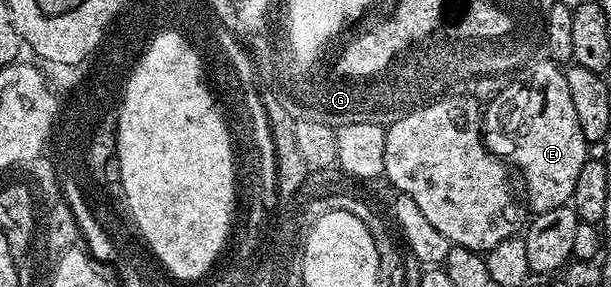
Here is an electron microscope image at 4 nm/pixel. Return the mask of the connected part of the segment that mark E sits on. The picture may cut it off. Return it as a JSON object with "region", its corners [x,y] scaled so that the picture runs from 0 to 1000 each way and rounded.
{"region":[[[902,209],[890,213],[877,258],[877,282],[890,300],[890,369],[884,369],[884,397],[871,411],[864,467],[851,481],[851,516],[840,537],[840,582],[848,606],[851,589],[851,606],[858,617],[854,662],[861,679],[863,728],[872,749],[900,739],[900,725],[935,707],[946,599],[953,599],[953,571],[962,564],[964,509],[953,474],[946,401],[939,394],[939,362],[933,348],[933,293],[926,293],[923,244],[907,244]]]}

